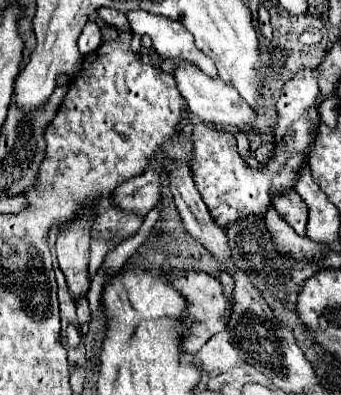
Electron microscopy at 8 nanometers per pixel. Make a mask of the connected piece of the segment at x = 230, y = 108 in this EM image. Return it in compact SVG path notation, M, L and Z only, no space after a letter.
M181 63L175 67L173 71L177 89L181 93L181 97L187 103L189 113L193 113L197 119L201 119L207 125L221 125L225 129L239 129L239 131L247 131L245 127L251 127L255 123L255 111L243 101L243 97L237 93L237 89L233 89L231 85L227 85L221 77L209 77L205 75L199 67L191 65L191 63Z

